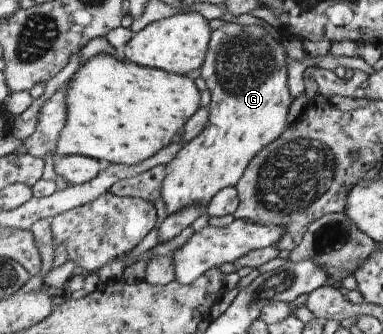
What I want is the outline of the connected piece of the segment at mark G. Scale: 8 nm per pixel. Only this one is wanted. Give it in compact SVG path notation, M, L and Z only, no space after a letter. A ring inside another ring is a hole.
M246 18L246 23L226 22L210 34L208 51L201 67L201 75L211 95L208 104L209 116L203 130L183 145L166 164L166 175L162 182L161 198L168 214L180 211L189 205L203 205L222 188L234 187L240 181L251 159L262 148L277 140L287 126L289 106L294 100L287 85L287 54L283 43L271 34L271 27L263 21Z

